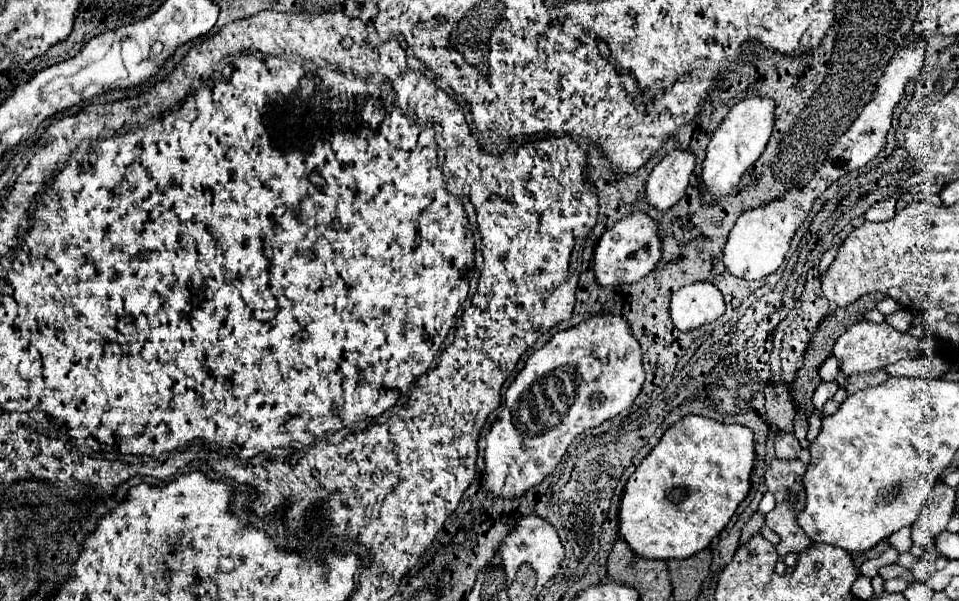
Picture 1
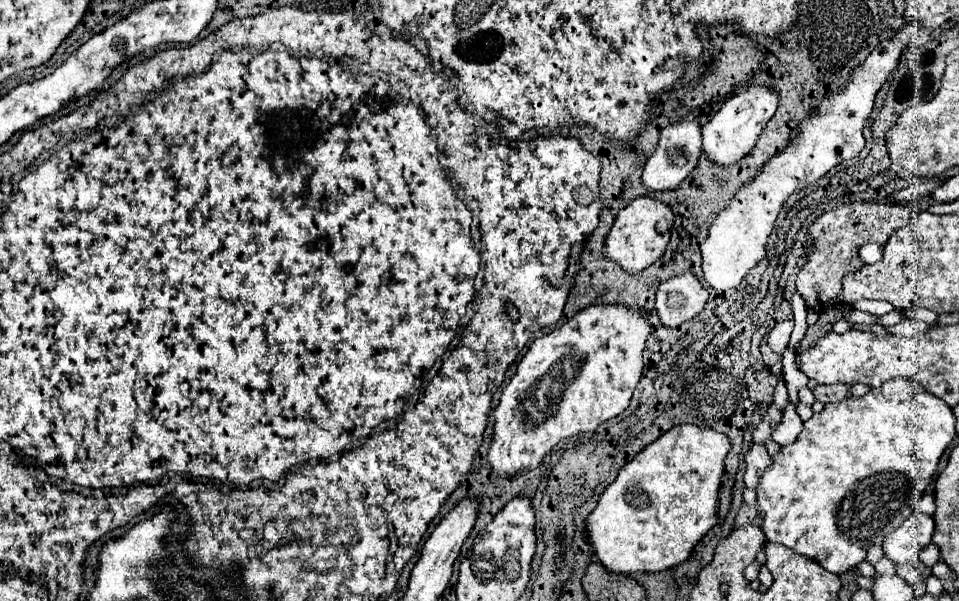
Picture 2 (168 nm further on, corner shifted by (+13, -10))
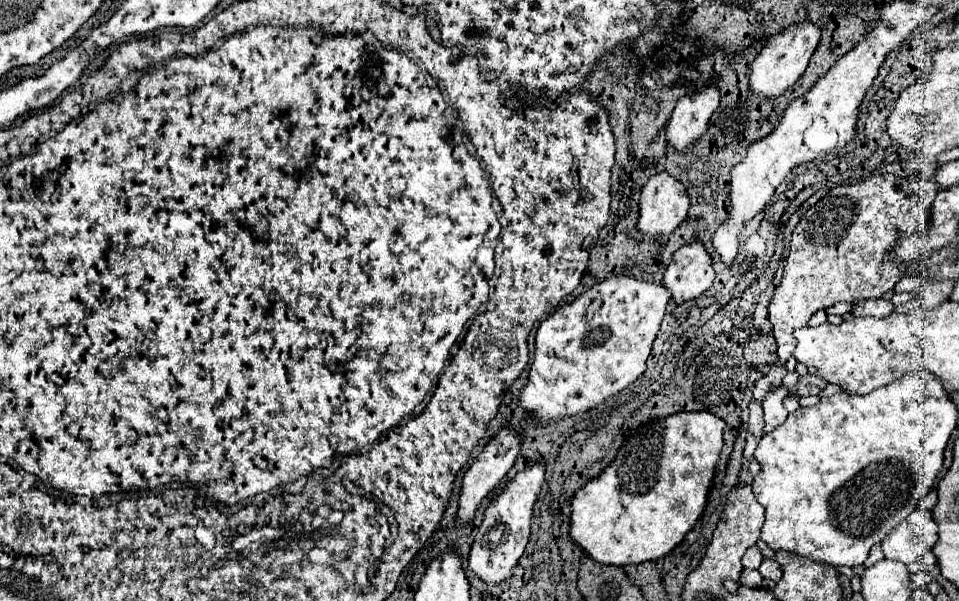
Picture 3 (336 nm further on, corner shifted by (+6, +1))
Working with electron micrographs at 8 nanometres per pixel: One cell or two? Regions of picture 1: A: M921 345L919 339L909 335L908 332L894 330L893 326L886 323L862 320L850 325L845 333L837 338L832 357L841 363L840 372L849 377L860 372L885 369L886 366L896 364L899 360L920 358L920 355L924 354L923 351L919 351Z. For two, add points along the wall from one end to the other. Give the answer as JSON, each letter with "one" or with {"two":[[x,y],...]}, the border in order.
{"A":"one"}

